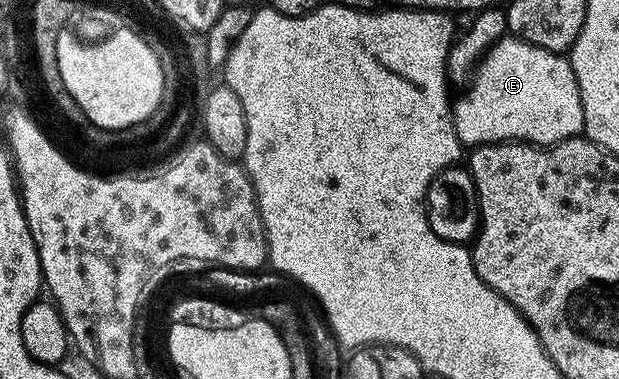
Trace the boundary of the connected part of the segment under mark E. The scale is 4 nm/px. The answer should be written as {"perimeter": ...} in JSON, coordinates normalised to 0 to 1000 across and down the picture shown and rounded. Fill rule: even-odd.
{"perimeter":[[[814,92],[811,106],[787,129],[779,158],[772,161],[767,203],[753,224],[754,245],[732,274],[735,340],[743,383],[809,380],[843,375],[866,385],[905,380],[906,372],[942,348],[942,293],[932,206],[922,182],[914,145],[887,132],[874,132],[829,92]]]}

